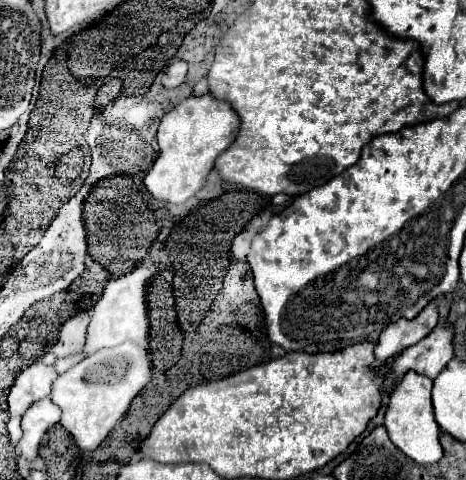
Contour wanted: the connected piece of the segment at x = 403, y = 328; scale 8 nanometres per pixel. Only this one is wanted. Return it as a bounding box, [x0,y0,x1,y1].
[373,303,437,361]

